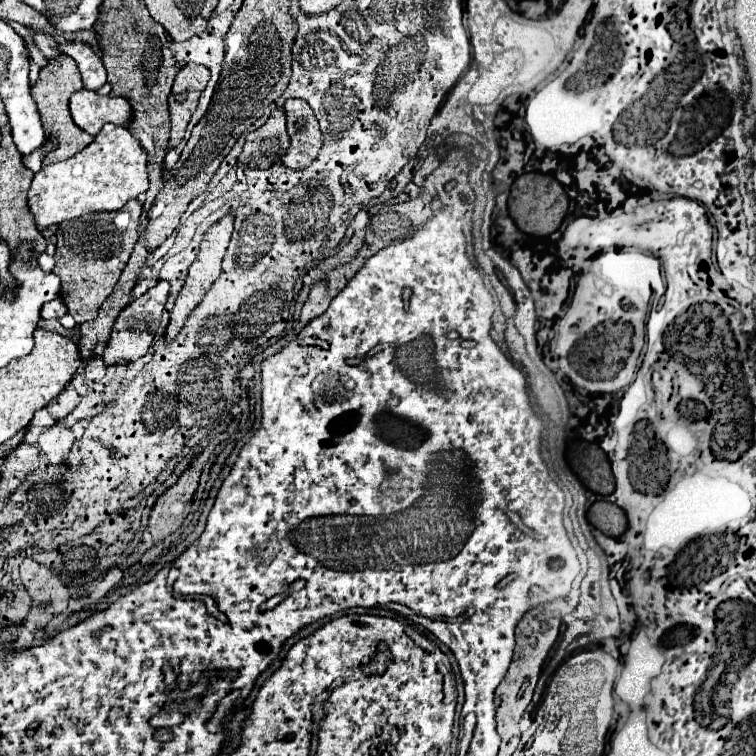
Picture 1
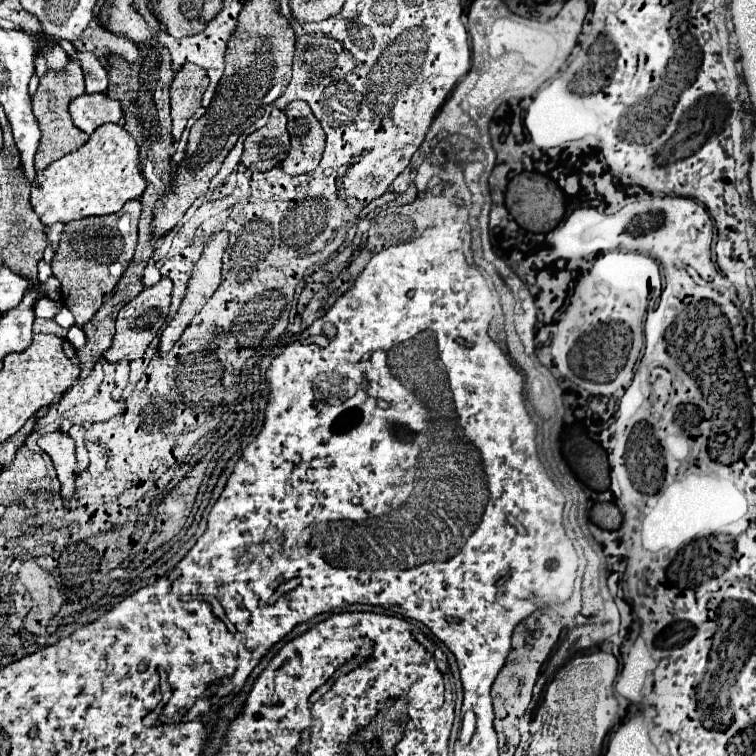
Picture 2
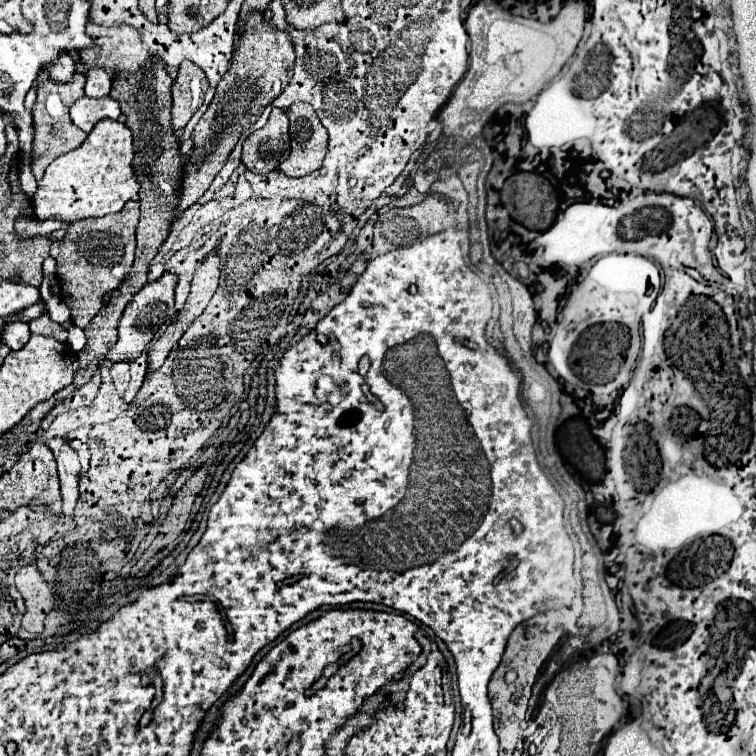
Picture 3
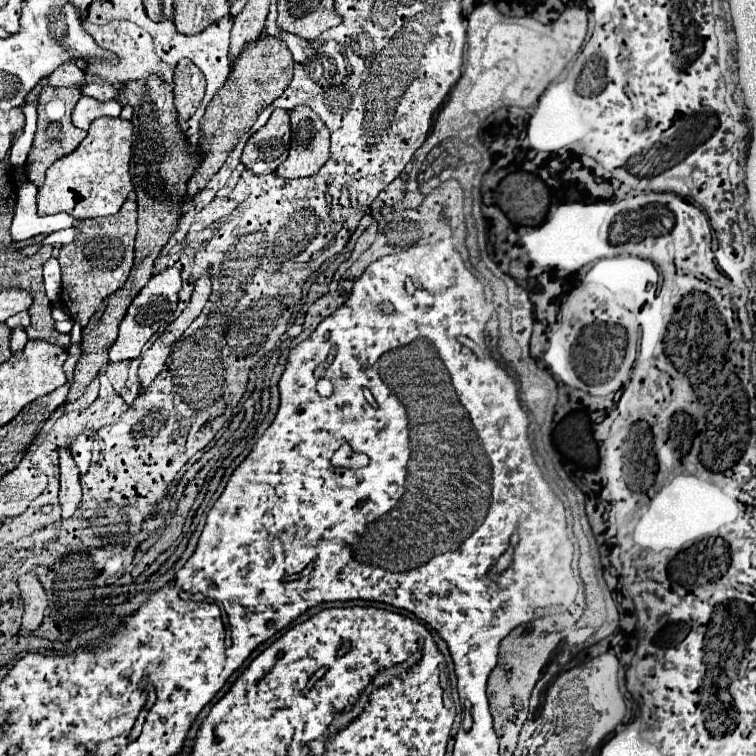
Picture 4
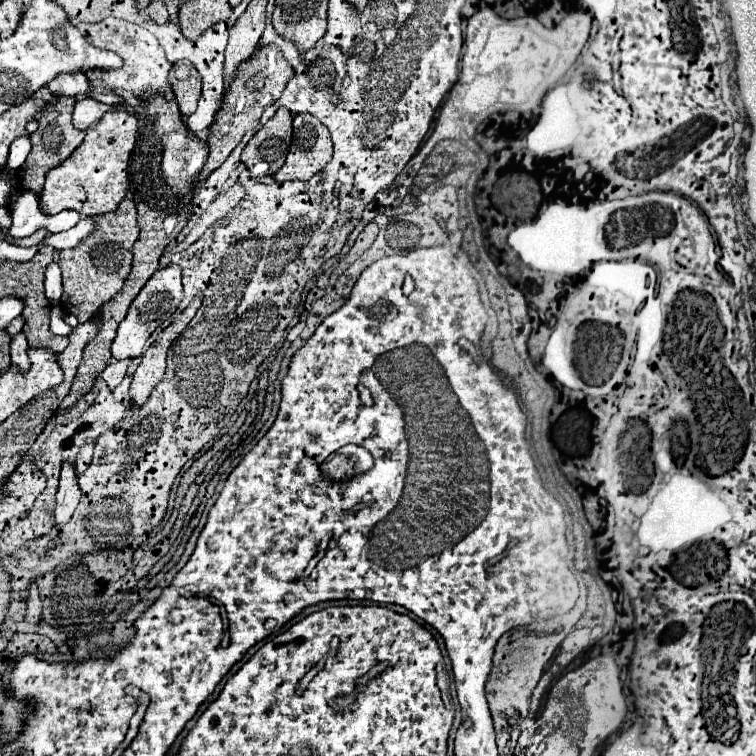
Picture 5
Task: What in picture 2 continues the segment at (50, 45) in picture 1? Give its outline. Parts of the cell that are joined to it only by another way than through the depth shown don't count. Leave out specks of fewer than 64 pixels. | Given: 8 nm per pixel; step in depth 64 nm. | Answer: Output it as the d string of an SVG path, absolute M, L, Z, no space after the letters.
M54 46L52 48L52 52L46 52L46 66L48 66L48 70L58 70L58 72L62 72L66 66L64 64L68 64L68 54L60 48L60 46Z

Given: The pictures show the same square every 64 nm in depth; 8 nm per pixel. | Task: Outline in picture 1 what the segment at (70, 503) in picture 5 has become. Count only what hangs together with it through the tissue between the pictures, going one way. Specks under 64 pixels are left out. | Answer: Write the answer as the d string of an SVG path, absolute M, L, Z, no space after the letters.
M56 422L50 430L40 434L38 444L40 444L42 452L48 456L48 460L60 472L64 472L68 468L68 456L70 456L72 444L74 444L74 434L70 428L66 428L62 422Z

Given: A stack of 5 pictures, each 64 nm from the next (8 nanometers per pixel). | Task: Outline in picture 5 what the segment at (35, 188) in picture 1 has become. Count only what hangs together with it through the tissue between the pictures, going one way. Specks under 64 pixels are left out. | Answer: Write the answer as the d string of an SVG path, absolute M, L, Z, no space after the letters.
M116 104L114 110L106 112L100 122L96 122L92 128L86 130L84 142L74 150L74 154L60 164L60 168L52 168L46 176L44 192L40 196L40 210L46 214L56 214L60 210L76 210L82 216L100 216L106 212L116 210L120 200L126 196L128 190L128 162L130 154L138 140L138 118L136 114L128 112L124 104Z

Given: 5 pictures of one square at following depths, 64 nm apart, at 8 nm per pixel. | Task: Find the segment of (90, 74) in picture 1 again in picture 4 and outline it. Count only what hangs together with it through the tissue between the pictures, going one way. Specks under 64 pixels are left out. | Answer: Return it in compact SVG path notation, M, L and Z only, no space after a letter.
M100 78L92 80L90 84L86 84L86 86L82 88L82 94L86 94L86 96L92 96L92 98L96 98L98 102L116 100L116 96L118 96L116 88L110 88L110 84L104 84L104 80L100 80Z

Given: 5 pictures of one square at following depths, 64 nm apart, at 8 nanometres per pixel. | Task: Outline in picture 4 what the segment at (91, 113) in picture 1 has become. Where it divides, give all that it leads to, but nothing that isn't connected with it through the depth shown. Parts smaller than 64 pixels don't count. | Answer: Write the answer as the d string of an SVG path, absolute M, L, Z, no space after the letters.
M82 96L72 112L72 122L76 128L82 128L82 130L88 130L90 122L100 118L100 116L118 116L122 110L122 106L116 102L116 100L110 100L110 102L98 102L94 98L88 98L88 96Z

